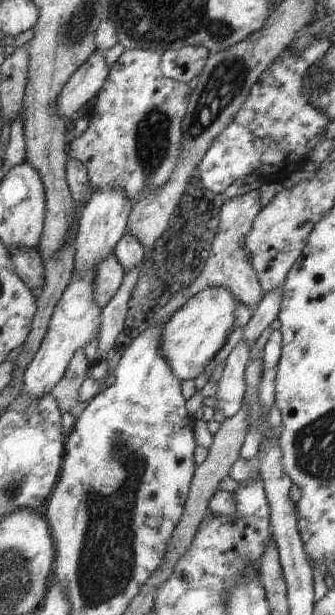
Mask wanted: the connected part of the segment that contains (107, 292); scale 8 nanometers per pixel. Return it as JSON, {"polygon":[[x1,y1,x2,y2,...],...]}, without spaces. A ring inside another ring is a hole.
{"polygon":[[110,253,94,271,96,271,94,285,92,285,94,287,94,299,96,299,98,307,104,308,122,285,125,272,114,253]]}

